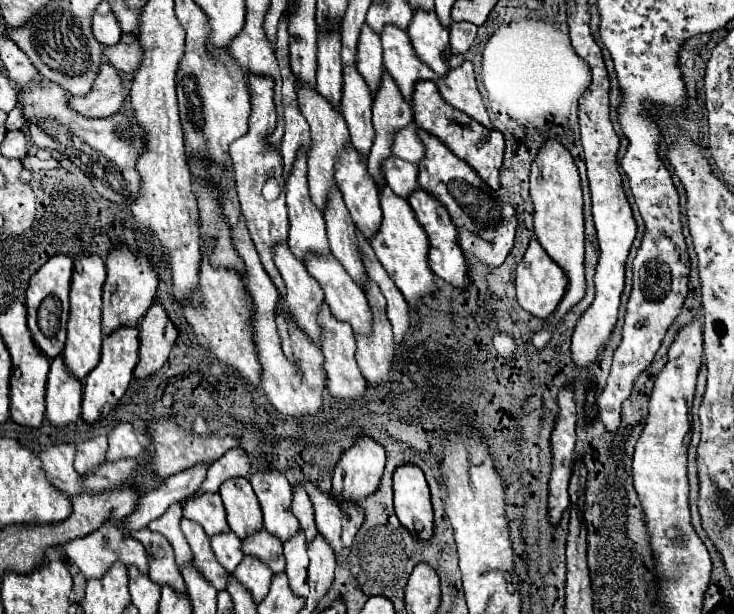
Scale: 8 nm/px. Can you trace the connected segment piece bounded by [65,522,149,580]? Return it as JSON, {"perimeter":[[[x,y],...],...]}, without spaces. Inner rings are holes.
{"perimeter":[[[105,522],[99,530],[79,538],[79,540],[71,540],[69,544],[65,544],[65,554],[69,558],[69,562],[77,564],[79,570],[83,572],[83,576],[87,580],[99,580],[105,576],[105,572],[119,560],[125,566],[135,566],[139,572],[147,574],[149,570],[149,558],[145,548],[141,546],[141,542],[137,542],[135,538],[123,538],[123,532],[119,530],[119,524],[115,522]]]}

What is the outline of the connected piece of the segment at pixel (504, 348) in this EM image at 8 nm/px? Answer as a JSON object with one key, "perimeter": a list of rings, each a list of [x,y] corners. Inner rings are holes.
{"perimeter":[[[495,334],[493,336],[493,346],[499,352],[499,356],[511,356],[515,352],[515,348],[517,348],[513,338],[509,338],[507,334]]]}

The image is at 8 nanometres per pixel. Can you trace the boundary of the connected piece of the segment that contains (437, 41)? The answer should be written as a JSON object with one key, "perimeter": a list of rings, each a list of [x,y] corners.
{"perimeter":[[[435,12],[431,14],[413,14],[411,26],[407,30],[417,58],[427,64],[439,78],[449,72],[449,30],[439,26]]]}

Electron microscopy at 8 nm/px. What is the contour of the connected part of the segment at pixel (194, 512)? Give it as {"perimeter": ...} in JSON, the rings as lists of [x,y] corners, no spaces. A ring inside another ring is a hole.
{"perimeter":[[[205,494],[203,498],[189,498],[183,506],[183,516],[201,524],[207,536],[229,532],[219,494]]]}

